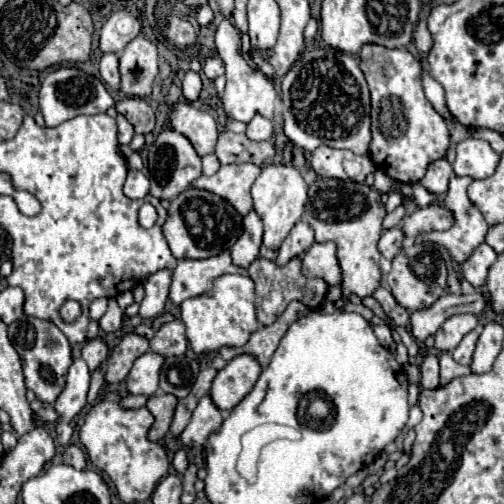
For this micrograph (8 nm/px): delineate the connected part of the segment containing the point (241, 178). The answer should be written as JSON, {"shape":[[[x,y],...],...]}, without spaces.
{"shape":[[[228,164],[222,166],[214,176],[200,176],[192,182],[192,188],[208,190],[228,200],[242,216],[252,210],[250,186],[260,174],[260,166],[254,164]]]}

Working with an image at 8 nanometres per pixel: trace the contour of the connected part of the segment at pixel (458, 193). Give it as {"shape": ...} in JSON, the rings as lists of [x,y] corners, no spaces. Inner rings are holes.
{"shape":[[[454,176],[454,178],[450,180],[450,188],[448,188],[446,198],[444,198],[444,206],[450,208],[450,210],[454,212],[454,218],[456,218],[456,222],[454,222],[454,226],[452,226],[450,230],[428,232],[417,238],[405,237],[402,243],[403,248],[421,242],[436,242],[436,244],[446,246],[446,248],[450,250],[452,258],[454,258],[458,264],[464,264],[464,260],[468,260],[468,256],[476,250],[476,246],[480,246],[480,244],[484,242],[484,236],[486,236],[486,232],[488,232],[488,224],[486,224],[484,216],[480,214],[480,210],[478,210],[478,208],[468,200],[468,196],[466,196],[466,188],[470,186],[470,182],[472,182],[472,178],[468,178],[468,176],[466,176],[466,178]]]}

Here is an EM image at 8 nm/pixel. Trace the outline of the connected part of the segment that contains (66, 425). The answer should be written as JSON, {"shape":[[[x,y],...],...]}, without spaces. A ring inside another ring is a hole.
{"shape":[[[76,358],[68,370],[66,386],[62,394],[58,396],[54,410],[58,412],[58,426],[56,426],[56,438],[58,444],[66,446],[72,436],[72,418],[86,406],[86,394],[90,386],[90,370],[82,358]]]}

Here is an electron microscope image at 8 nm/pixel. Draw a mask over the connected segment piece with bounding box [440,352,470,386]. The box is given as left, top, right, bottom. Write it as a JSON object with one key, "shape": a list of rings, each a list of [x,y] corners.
{"shape":[[[448,352],[440,354],[440,384],[442,386],[448,384],[452,378],[458,378],[464,374],[470,374],[470,366],[456,364],[456,360]]]}

